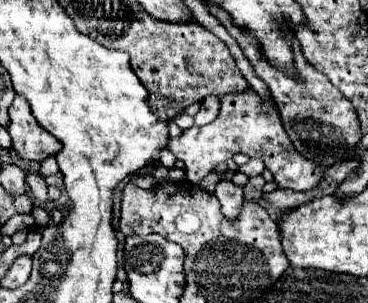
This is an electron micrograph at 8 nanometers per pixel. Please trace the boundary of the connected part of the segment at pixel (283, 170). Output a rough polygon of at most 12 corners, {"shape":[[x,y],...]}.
{"shape":[[251,89],[209,125],[169,139],[199,183],[243,153],[279,189],[309,191],[327,167],[293,149],[279,111]]}

